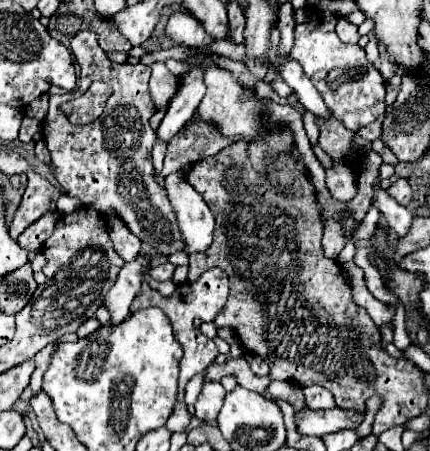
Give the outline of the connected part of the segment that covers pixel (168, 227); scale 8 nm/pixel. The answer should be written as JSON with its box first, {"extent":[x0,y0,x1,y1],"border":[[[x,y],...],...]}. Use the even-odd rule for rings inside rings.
{"extent":[41,31,183,257],"border":[[[79,31],[71,41],[71,52],[77,63],[79,63],[79,80],[78,89],[73,93],[65,95],[53,95],[49,97],[49,113],[43,119],[41,125],[41,133],[43,133],[43,141],[51,153],[51,163],[55,165],[55,179],[59,181],[61,189],[83,201],[83,205],[97,209],[99,213],[105,213],[107,209],[115,209],[117,215],[127,223],[127,227],[131,229],[133,235],[137,235],[139,239],[155,239],[151,241],[151,247],[159,253],[169,257],[175,251],[183,249],[183,235],[177,229],[175,223],[175,211],[167,199],[165,189],[157,183],[155,169],[151,163],[151,149],[155,143],[155,133],[149,127],[149,117],[155,113],[155,105],[151,103],[149,97],[149,77],[151,77],[151,67],[147,65],[131,65],[131,63],[113,63],[107,53],[101,49],[99,45],[98,35],[90,31]],[[95,81],[103,81],[107,85],[111,85],[113,93],[105,105],[105,111],[101,117],[97,117],[93,123],[87,125],[73,125],[67,115],[61,111],[61,105],[71,101],[73,97],[77,97],[85,93],[88,87]]]}

